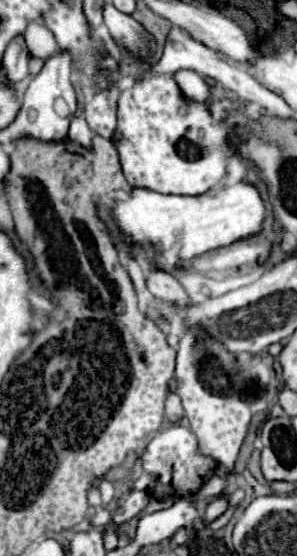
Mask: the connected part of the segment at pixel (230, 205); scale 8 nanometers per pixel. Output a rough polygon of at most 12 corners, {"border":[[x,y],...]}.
{"border":[[244,179],[196,197],[132,187],[110,203],[126,245],[178,259],[260,235]]}

